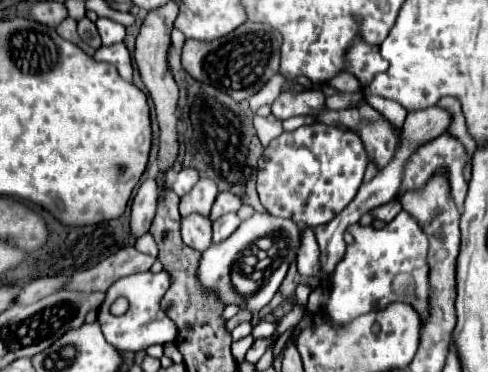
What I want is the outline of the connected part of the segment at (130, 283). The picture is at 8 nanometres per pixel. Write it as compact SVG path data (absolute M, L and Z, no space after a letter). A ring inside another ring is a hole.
M161 270L159 274L139 272L139 274L131 274L131 276L117 280L107 290L105 302L99 306L99 322L101 322L101 330L107 342L111 342L121 352L127 352L127 350L139 352L139 350L147 350L153 344L173 342L177 336L177 326L175 322L171 322L171 318L167 318L167 314L159 306L161 296L167 292L167 286L171 286L171 276L165 270ZM121 296L129 300L129 310L121 316L113 316L109 312L111 304Z

